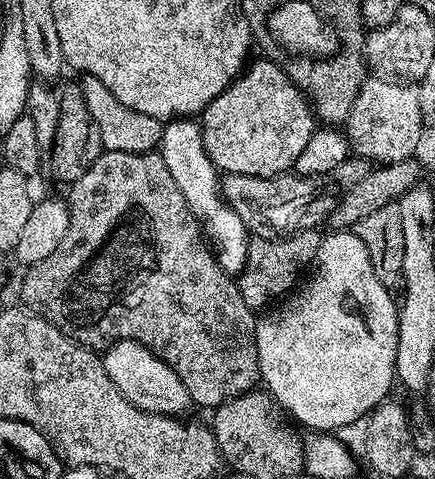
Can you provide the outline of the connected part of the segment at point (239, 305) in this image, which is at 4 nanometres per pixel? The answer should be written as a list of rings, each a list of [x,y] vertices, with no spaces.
[[[104,150],[97,158],[97,162],[93,162],[93,166],[89,166],[89,170],[85,174],[81,174],[81,178],[70,181],[69,188],[71,188],[71,193],[66,193],[65,196],[67,206],[71,209],[69,230],[65,230],[65,238],[61,238],[61,246],[57,246],[57,250],[53,250],[53,254],[49,254],[49,258],[30,265],[24,271],[27,273],[23,276],[24,302],[22,301],[22,303],[36,316],[45,318],[53,326],[57,326],[57,330],[61,330],[71,340],[77,341],[85,348],[105,350],[116,340],[135,340],[139,344],[144,344],[150,352],[157,354],[157,358],[161,358],[161,362],[165,362],[169,366],[169,370],[173,370],[173,374],[177,374],[177,378],[181,378],[181,382],[185,382],[185,390],[189,394],[192,405],[198,406],[200,404],[203,408],[214,410],[229,398],[252,391],[260,383],[261,377],[259,375],[257,342],[255,341],[257,316],[256,313],[251,313],[251,308],[263,310],[272,302],[286,297],[300,283],[304,273],[312,267],[323,236],[320,233],[315,233],[313,229],[307,228],[304,232],[292,231],[290,234],[276,235],[279,236],[276,240],[270,240],[267,236],[259,236],[256,240],[255,237],[248,239],[245,266],[237,277],[238,288],[235,285],[236,281],[228,276],[225,270],[221,270],[211,245],[207,243],[207,237],[204,236],[201,225],[197,222],[193,210],[189,210],[189,202],[185,202],[185,194],[181,194],[177,182],[173,182],[173,178],[169,175],[169,169],[165,167],[165,158],[161,158],[158,150],[141,154]]]

